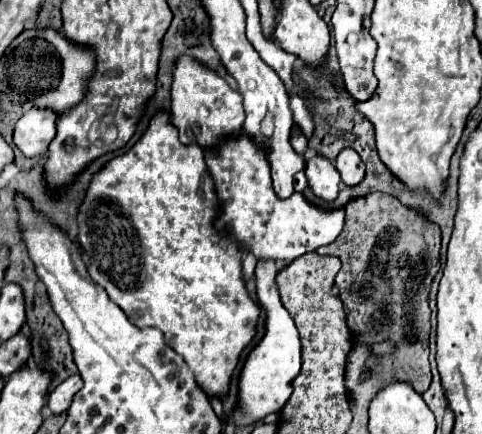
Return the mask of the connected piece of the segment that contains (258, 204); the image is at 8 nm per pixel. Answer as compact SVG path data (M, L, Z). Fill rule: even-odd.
M242 133L240 139L232 139L232 143L224 141L214 155L212 151L204 155L220 199L218 227L230 229L242 249L252 249L256 257L294 261L304 253L332 243L340 235L344 227L344 209L322 211L310 205L300 193L294 193L290 199L278 199L274 195L266 153L260 151L248 135Z

